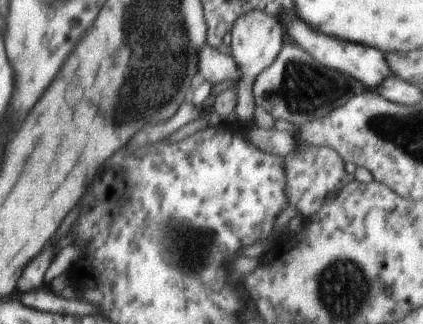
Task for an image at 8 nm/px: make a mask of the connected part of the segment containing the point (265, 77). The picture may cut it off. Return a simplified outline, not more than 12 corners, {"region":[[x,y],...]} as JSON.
{"region":[[298,43],[260,72],[255,106],[299,127],[372,92]]}

